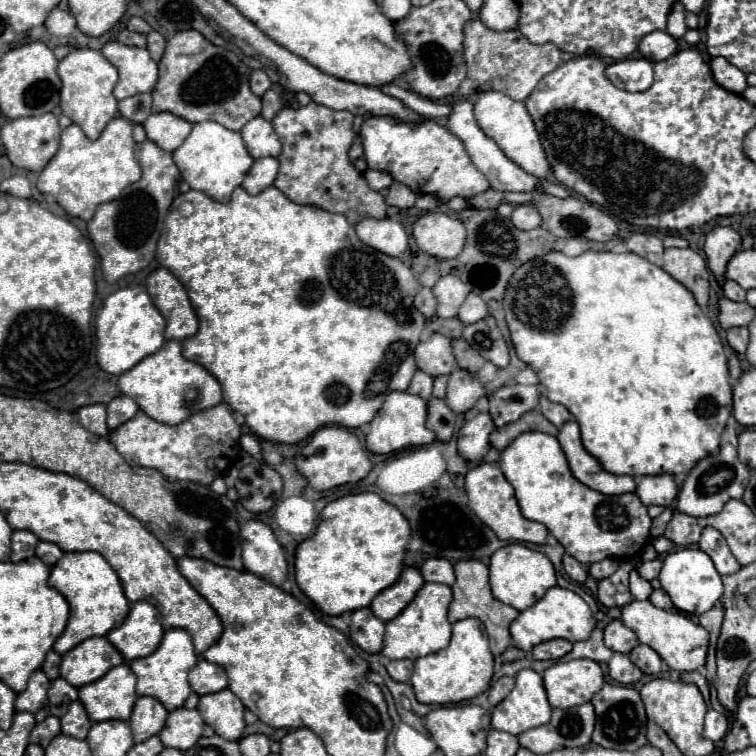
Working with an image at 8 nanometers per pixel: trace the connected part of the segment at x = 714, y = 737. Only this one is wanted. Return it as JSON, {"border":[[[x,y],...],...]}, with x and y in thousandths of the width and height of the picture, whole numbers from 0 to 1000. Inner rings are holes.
{"border":[[[937,939],[934,942],[934,952],[931,952],[931,974],[939,976],[942,981],[952,981],[963,968],[963,952],[947,942],[947,939]]]}

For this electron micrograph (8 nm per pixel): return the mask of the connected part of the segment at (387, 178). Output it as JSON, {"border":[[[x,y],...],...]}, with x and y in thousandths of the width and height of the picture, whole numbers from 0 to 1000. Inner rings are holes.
{"border":[[[484,225],[481,228],[481,233],[484,233],[484,238],[487,238],[487,243],[489,243],[489,249],[495,249],[495,251],[511,251],[516,243],[519,243],[519,233],[516,230],[511,230],[511,228],[500,228],[500,225]]]}

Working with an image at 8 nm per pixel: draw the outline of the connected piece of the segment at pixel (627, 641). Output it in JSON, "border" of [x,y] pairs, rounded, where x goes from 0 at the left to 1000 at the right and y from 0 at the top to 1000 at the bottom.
{"border":[[[810,820],[799,831],[799,852],[812,862],[831,865],[844,852],[844,841],[839,833],[825,828],[823,820]]]}

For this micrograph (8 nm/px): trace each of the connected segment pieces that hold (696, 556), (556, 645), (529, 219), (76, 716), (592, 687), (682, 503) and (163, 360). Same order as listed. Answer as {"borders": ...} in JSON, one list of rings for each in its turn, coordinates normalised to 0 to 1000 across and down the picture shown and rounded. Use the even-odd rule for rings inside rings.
{"borders":[[[[902,725],[902,728],[881,733],[870,767],[873,767],[873,775],[881,780],[881,786],[886,788],[889,799],[907,812],[937,810],[950,796],[958,780],[952,759],[947,757],[939,735],[923,725]]],[[[738,844],[738,847],[725,847],[725,849],[717,849],[717,852],[706,854],[704,868],[709,873],[738,873],[746,865],[751,865],[754,860],[757,860],[757,849]]],[[[706,270],[683,272],[675,291],[683,302],[690,302],[690,304],[704,304],[704,302],[712,302],[717,296],[717,286]]],[[[103,926],[93,931],[90,942],[79,950],[79,955],[82,955],[82,971],[95,974],[95,976],[106,976],[106,979],[114,976],[119,960],[122,960],[111,934]]],[[[778,870],[735,876],[717,892],[717,897],[730,937],[759,937],[780,929],[799,905],[796,884]]],[[[958,587],[952,593],[952,601],[947,603],[937,603],[931,608],[926,608],[913,627],[907,630],[897,661],[894,661],[894,672],[897,677],[913,680],[913,683],[939,683],[939,680],[950,680],[958,667],[968,659],[979,661],[981,651],[987,648],[987,640],[992,635],[992,622],[987,619],[987,614],[981,614],[976,608],[976,598],[968,587]]],[[[220,450],[206,468],[193,471],[177,487],[159,495],[156,516],[172,524],[190,548],[217,561],[238,561],[241,556],[257,550],[257,545],[280,540],[283,534],[294,532],[294,516],[288,503],[265,481],[246,476],[241,471],[235,450]]]]}

